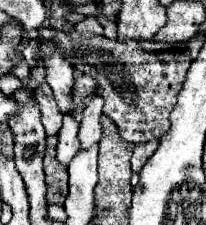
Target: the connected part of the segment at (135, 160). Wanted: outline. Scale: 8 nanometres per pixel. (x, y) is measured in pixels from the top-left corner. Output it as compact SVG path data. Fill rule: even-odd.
M152 139L152 143L138 143L134 147L134 155L132 155L132 171L134 173L140 173L140 169L146 163L146 159L150 155L154 155L156 149L158 149L158 139Z

